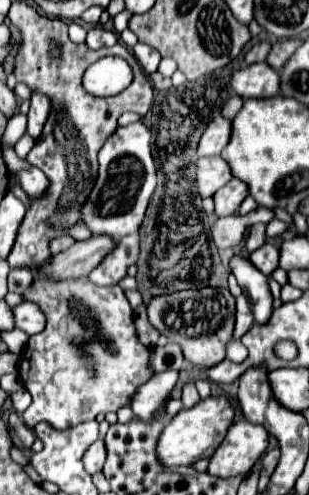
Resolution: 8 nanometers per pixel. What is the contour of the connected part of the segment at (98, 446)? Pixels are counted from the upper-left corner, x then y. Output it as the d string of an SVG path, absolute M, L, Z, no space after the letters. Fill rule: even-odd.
M97 439L85 453L83 457L83 463L85 463L85 469L87 473L95 475L95 473L101 473L103 465L105 465L105 459L107 459L107 449L105 449L105 441L103 439Z

